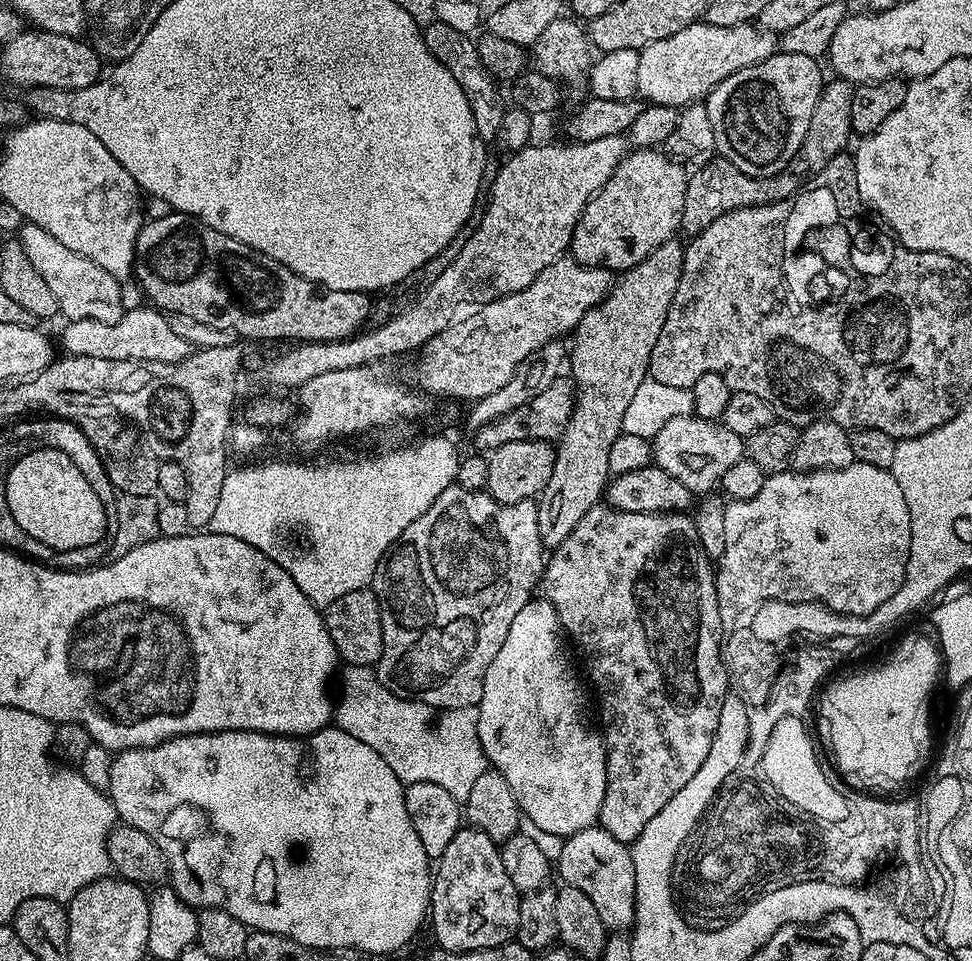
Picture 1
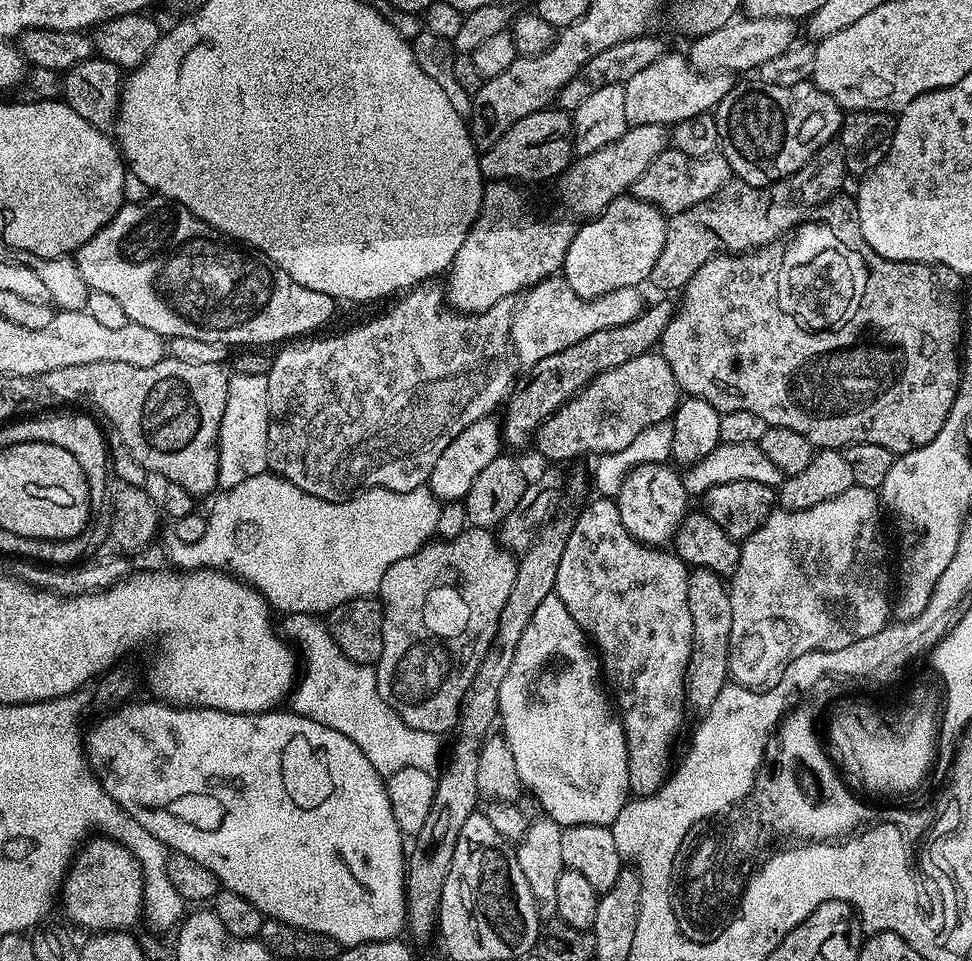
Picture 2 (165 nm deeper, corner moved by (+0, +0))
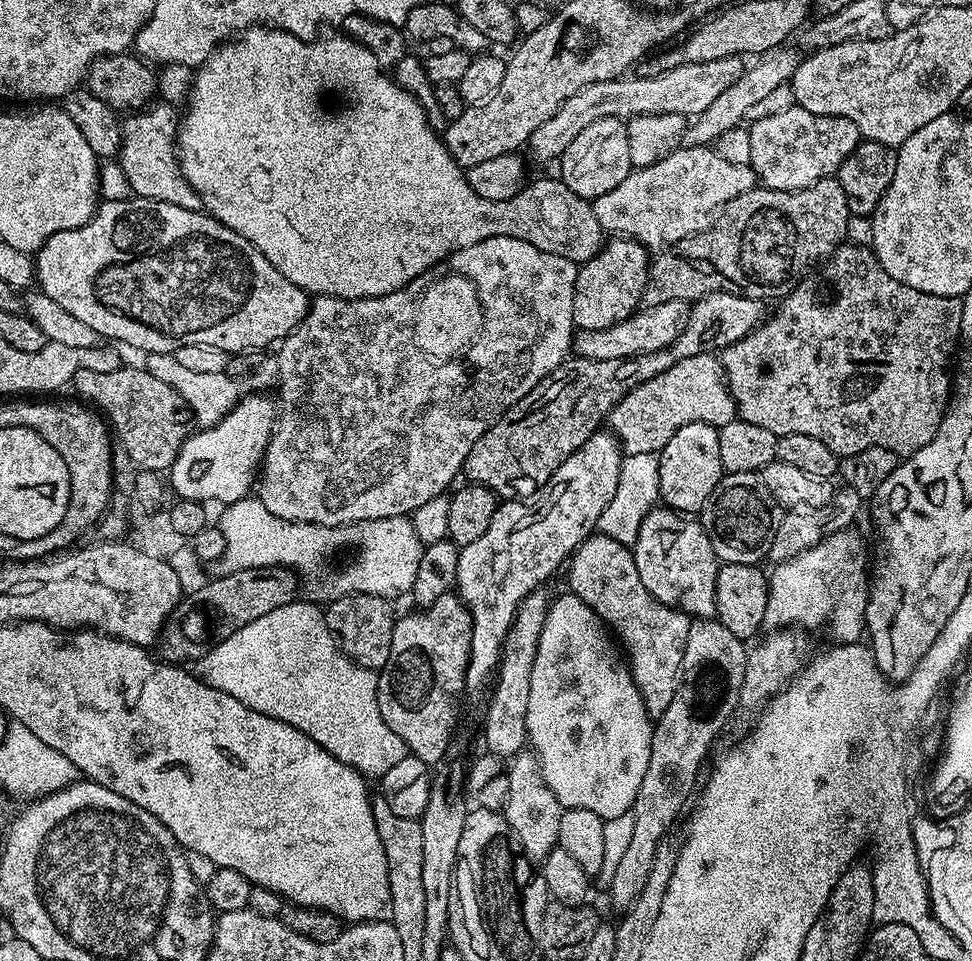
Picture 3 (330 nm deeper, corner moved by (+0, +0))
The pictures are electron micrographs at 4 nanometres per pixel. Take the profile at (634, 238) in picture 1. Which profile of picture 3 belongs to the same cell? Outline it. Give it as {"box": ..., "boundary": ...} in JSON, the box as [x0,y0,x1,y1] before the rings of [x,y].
{"box":[572,238,650,331],"boundary":[[[612,238],[594,258],[579,265],[574,286],[572,323],[579,331],[606,330],[622,322],[641,307],[648,281],[650,252],[643,244],[627,238]]]}

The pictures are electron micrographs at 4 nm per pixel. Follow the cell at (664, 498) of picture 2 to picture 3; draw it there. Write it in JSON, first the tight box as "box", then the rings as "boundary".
{"box":[630,506,720,618],"boundary":[[[655,506],[649,510],[642,524],[638,527],[636,543],[630,551],[638,566],[638,578],[658,602],[671,608],[677,608],[689,618],[712,618],[716,614],[716,578],[720,564],[710,546],[710,538],[700,525],[699,519],[688,514],[681,514],[667,506]]]}

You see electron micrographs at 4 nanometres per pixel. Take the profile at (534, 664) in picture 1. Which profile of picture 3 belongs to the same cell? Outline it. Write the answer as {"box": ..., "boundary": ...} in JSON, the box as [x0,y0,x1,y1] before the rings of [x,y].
{"box":[524,590,654,821],"boundary":[[[567,590],[561,592],[561,596],[557,600],[555,597],[549,603],[546,622],[542,626],[542,634],[538,638],[538,646],[530,670],[530,696],[526,702],[524,722],[527,732],[526,740],[535,755],[536,761],[540,763],[542,778],[546,782],[546,786],[550,786],[550,790],[554,790],[554,798],[558,798],[560,805],[564,809],[594,810],[594,814],[598,814],[606,821],[631,812],[634,798],[638,798],[638,786],[642,786],[642,777],[646,774],[646,765],[650,762],[650,742],[652,741],[654,720],[653,717],[649,716],[646,706],[642,702],[640,691],[634,686],[628,665],[622,659],[621,653],[618,651],[604,621],[600,619],[598,614],[594,614],[594,610],[590,610],[590,606],[586,606],[586,602],[582,602],[582,598],[578,598],[573,592]]]}

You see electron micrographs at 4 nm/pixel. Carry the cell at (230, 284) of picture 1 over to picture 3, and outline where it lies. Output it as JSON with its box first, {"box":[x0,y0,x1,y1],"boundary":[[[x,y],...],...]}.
{"box":[34,195,310,354],"boundary":[[[137,195],[122,201],[104,200],[97,207],[96,215],[82,226],[78,226],[74,230],[62,230],[50,237],[39,252],[35,253],[34,263],[39,291],[49,296],[54,302],[58,302],[58,306],[63,306],[70,314],[74,314],[74,318],[86,322],[86,326],[92,327],[105,341],[121,340],[122,343],[137,348],[140,354],[176,353],[182,346],[194,346],[195,344],[218,346],[218,350],[229,354],[264,350],[267,344],[274,343],[273,345],[275,345],[277,342],[283,341],[285,336],[289,336],[291,332],[300,327],[310,303],[309,293],[294,286],[294,282],[290,282],[290,278],[278,274],[276,267],[253,244],[246,242],[246,238],[242,238],[242,234],[230,230],[203,211],[186,210],[182,206],[170,206],[170,202],[158,202]]]}

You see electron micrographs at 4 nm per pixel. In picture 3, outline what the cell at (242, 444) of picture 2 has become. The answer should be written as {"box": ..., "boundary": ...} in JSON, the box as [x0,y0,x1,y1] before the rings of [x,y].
{"box":[144,352,279,428],"boundary":[[[150,352],[145,355],[144,367],[152,373],[154,378],[161,379],[172,389],[178,390],[180,396],[187,402],[189,411],[192,412],[197,425],[200,428],[209,428],[211,424],[216,424],[225,417],[226,413],[232,409],[239,400],[243,399],[246,390],[250,392],[262,392],[266,387],[277,383],[279,376],[277,355],[265,355],[256,370],[243,382],[239,377],[232,377],[227,372],[197,373],[195,370],[187,369],[186,366],[179,365],[175,353]]]}

